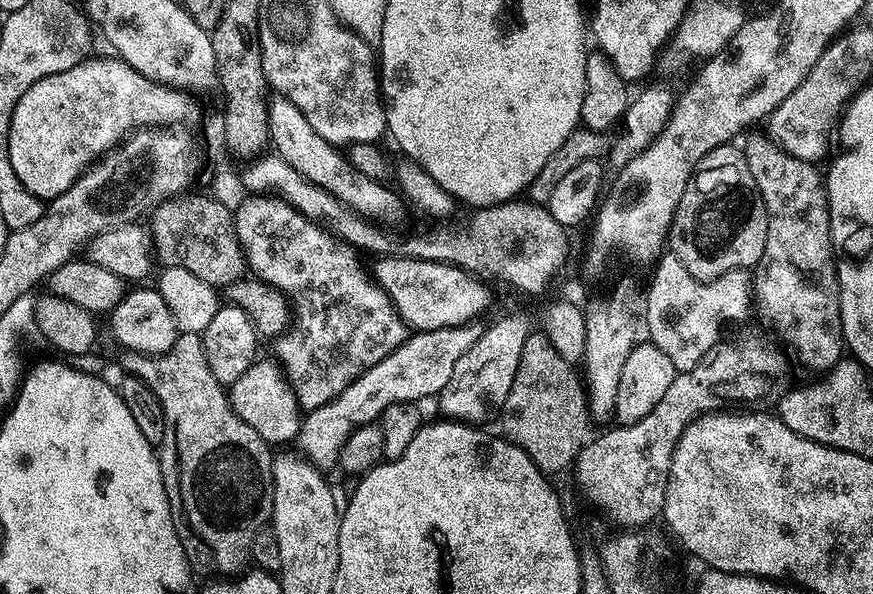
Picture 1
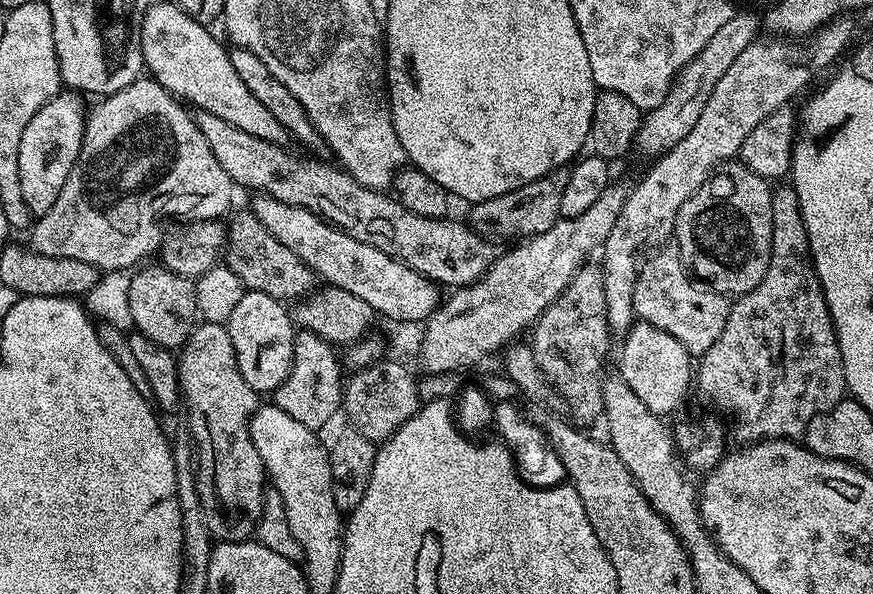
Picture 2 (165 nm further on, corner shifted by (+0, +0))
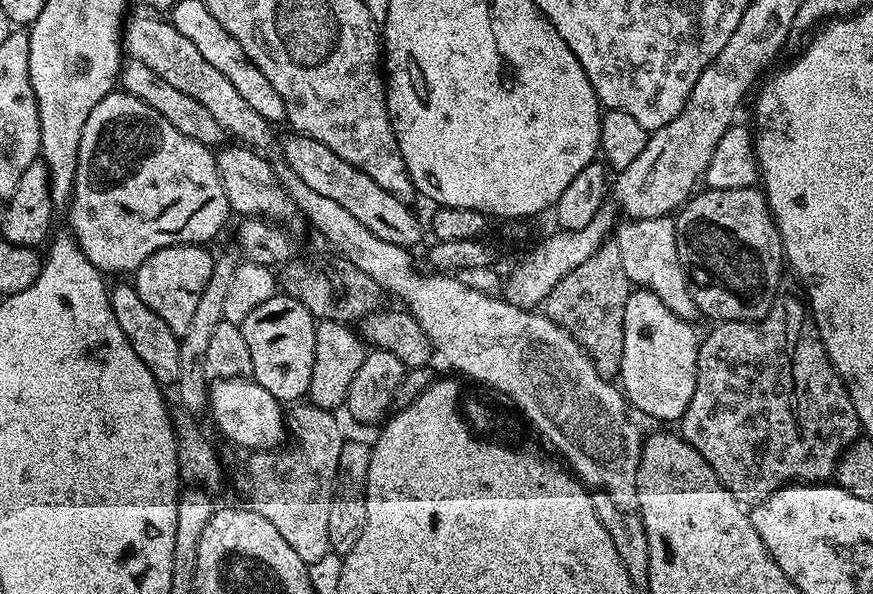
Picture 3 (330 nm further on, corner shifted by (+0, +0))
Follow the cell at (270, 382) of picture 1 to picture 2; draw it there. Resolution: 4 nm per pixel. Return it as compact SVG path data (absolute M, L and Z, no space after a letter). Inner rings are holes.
M303 331L292 355L292 366L286 382L272 394L273 403L295 421L318 432L341 409L343 403L344 372L335 356L333 345L312 332Z

